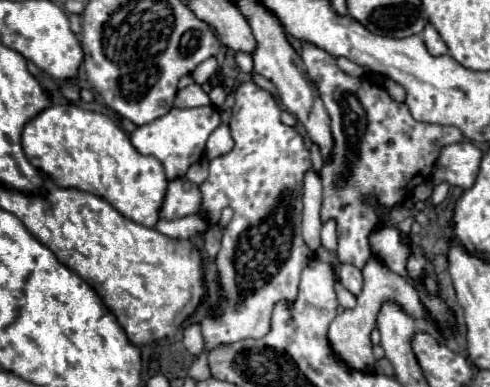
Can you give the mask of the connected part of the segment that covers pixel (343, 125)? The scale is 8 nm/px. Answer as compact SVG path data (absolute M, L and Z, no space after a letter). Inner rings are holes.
M303 43L301 59L303 59L305 67L307 67L307 73L309 73L311 81L317 85L317 91L319 91L319 97L323 99L323 103L325 103L325 109L329 111L331 131L333 131L333 139L335 139L333 159L331 159L329 165L323 165L323 171L321 171L321 181L323 181L321 221L333 219L337 223L337 237L339 237L337 257L339 257L339 261L341 263L351 263L351 265L361 269L367 263L367 259L373 257L367 239L369 239L369 233L379 225L379 219L377 219L373 207L365 205L363 197L373 195L387 209L401 207L403 201L411 195L411 191L419 183L429 179L433 163L435 163L441 147L461 141L463 135L461 135L461 131L457 127L451 127L451 125L445 127L445 135L443 135L441 125L415 121L405 103L391 101L389 93L383 87L377 87L367 79L357 79L357 77L347 75L345 71L341 71L337 67L335 57L331 57L327 51L323 51L323 49L319 49L319 47L311 45L311 43Z

